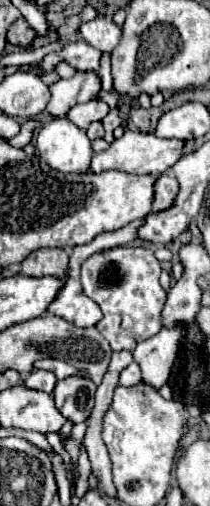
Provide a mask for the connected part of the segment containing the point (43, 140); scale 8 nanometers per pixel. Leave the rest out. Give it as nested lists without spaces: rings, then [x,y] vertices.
[[[56,117],[42,125],[36,137],[38,157],[62,173],[86,173],[94,155],[86,131],[66,117]]]

